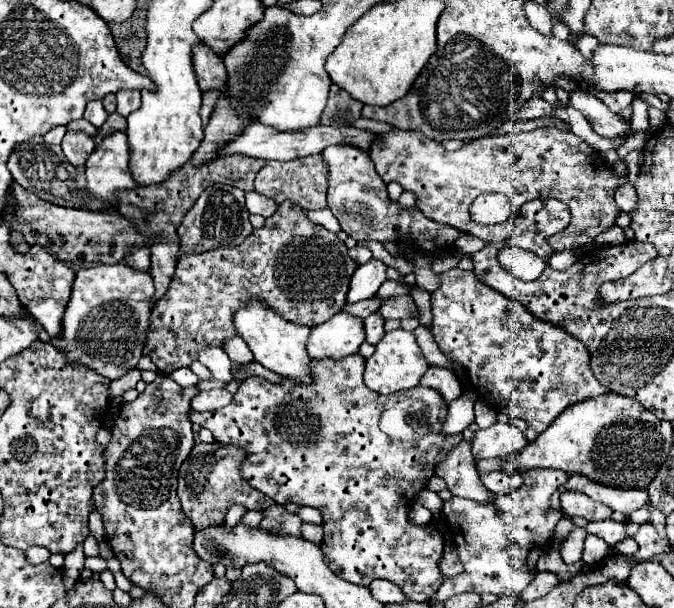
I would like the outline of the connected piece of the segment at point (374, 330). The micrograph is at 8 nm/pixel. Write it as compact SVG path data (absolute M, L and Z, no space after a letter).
M375 312L375 314L367 316L363 322L365 322L367 342L369 342L369 344L377 344L377 342L383 338L383 334L385 334L385 330L383 330L383 322L385 322L385 320Z

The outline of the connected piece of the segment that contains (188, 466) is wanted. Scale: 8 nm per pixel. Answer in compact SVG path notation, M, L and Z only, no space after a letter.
M197 442L191 450L191 454L183 460L179 470L179 486L177 496L181 500L185 516L193 522L195 530L205 530L211 526L221 526L225 522L225 514L233 504L245 506L247 510L265 510L269 504L275 504L269 496L255 490L243 476L241 466L245 462L247 454L229 444L221 442Z

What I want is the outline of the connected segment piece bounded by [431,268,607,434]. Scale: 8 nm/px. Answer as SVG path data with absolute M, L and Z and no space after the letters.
M451 268L439 274L439 288L431 294L431 314L433 324L431 332L439 350L459 366L463 366L469 374L469 380L479 388L479 396L499 412L507 416L523 418L537 434L545 432L551 422L577 400L585 400L589 396L605 394L607 388L597 382L589 366L589 350L581 340L569 336L565 330L539 320L519 302L509 300L505 294L491 290L481 284L473 272L465 272L461 268Z

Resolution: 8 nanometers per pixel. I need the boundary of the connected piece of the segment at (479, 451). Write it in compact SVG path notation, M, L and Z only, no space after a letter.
M493 424L491 428L477 430L473 438L473 456L475 460L481 458L497 458L497 456L511 456L527 446L523 432L519 432L511 424Z

